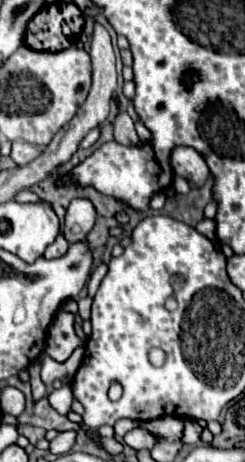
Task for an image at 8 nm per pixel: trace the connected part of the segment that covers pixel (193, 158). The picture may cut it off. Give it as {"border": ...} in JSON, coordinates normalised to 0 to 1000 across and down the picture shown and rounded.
{"border":[[[776,318],[710,323],[702,366],[727,383],[751,383],[784,405],[824,405],[857,383],[857,370],[849,370],[833,340]]]}

